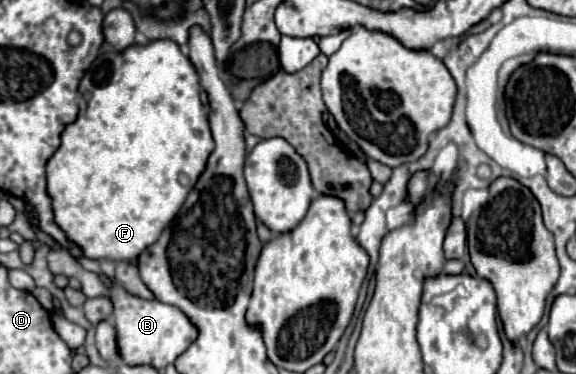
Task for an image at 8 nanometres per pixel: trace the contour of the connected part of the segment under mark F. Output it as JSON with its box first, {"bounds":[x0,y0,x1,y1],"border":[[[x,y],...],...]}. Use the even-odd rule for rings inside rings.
{"bounds":[45,40,213,262],"border":[[[153,40],[147,46],[129,46],[123,52],[105,52],[91,64],[91,68],[85,72],[85,76],[79,84],[79,116],[61,134],[61,146],[47,162],[47,170],[45,170],[47,194],[51,196],[55,224],[65,232],[69,242],[73,242],[77,248],[81,248],[85,258],[113,260],[113,262],[133,260],[139,256],[139,252],[143,252],[143,248],[151,246],[159,238],[163,228],[177,216],[179,208],[183,206],[183,200],[195,186],[197,178],[201,176],[203,168],[206,167],[209,154],[213,152],[211,122],[207,120],[207,116],[209,119],[209,112],[211,112],[209,103],[208,107],[205,112],[203,104],[199,100],[199,78],[197,78],[193,64],[189,62],[187,56],[181,54],[179,46],[171,40]]]}

